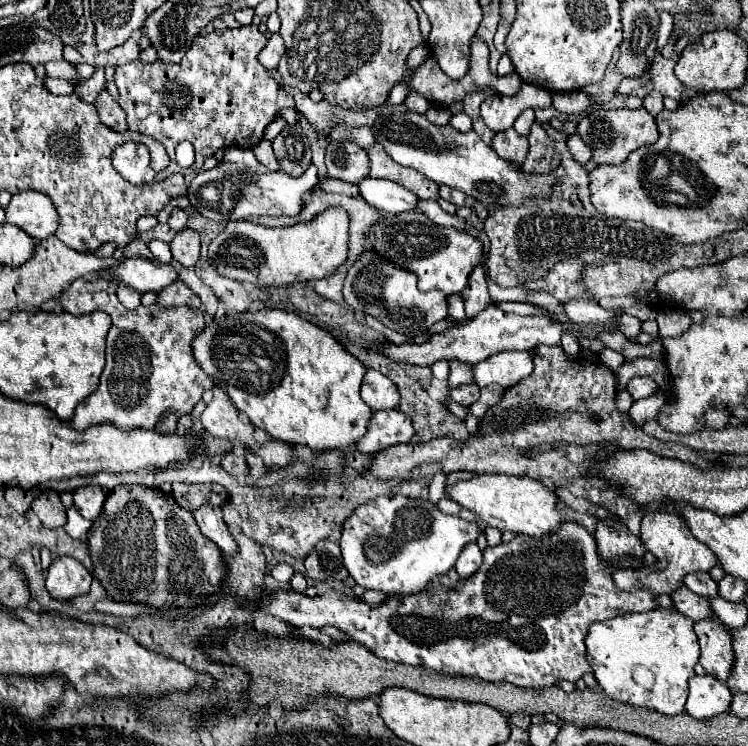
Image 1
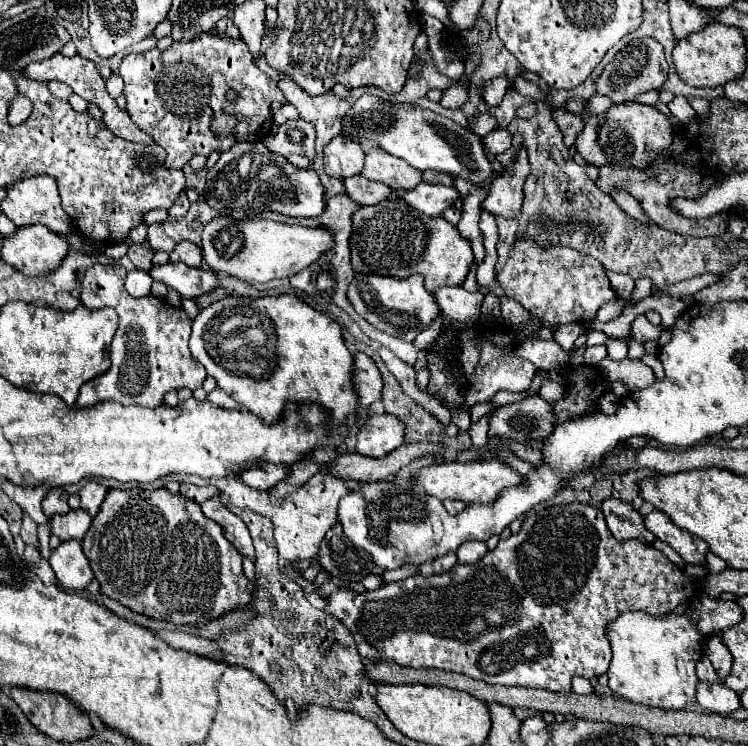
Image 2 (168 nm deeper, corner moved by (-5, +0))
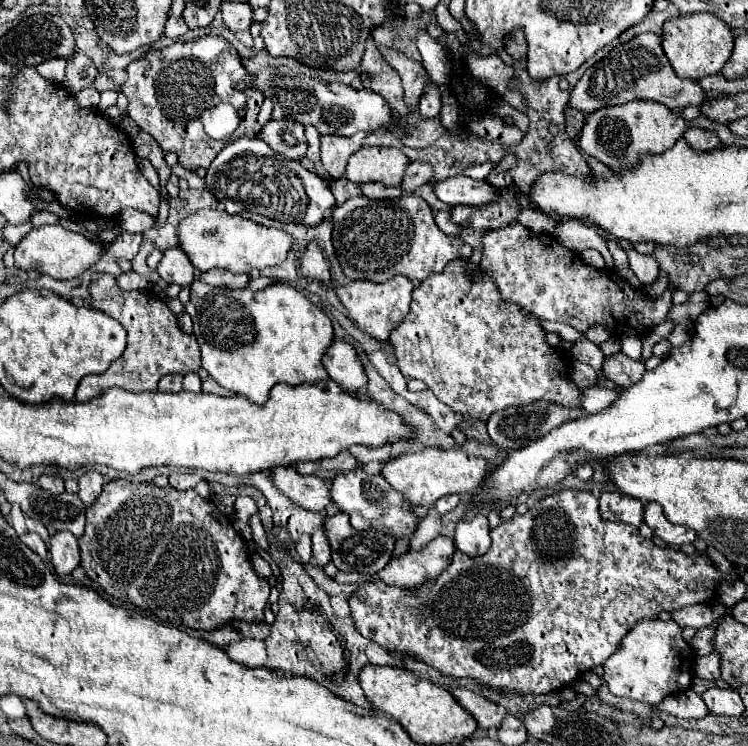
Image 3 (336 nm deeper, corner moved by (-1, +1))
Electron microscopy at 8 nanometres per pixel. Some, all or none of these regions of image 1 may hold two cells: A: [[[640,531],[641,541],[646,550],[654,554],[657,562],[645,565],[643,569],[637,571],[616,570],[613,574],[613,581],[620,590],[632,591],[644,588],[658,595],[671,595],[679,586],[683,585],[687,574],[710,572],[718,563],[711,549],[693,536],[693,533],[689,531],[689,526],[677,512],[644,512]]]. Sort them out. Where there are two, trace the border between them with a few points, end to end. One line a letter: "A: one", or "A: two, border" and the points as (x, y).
A: one

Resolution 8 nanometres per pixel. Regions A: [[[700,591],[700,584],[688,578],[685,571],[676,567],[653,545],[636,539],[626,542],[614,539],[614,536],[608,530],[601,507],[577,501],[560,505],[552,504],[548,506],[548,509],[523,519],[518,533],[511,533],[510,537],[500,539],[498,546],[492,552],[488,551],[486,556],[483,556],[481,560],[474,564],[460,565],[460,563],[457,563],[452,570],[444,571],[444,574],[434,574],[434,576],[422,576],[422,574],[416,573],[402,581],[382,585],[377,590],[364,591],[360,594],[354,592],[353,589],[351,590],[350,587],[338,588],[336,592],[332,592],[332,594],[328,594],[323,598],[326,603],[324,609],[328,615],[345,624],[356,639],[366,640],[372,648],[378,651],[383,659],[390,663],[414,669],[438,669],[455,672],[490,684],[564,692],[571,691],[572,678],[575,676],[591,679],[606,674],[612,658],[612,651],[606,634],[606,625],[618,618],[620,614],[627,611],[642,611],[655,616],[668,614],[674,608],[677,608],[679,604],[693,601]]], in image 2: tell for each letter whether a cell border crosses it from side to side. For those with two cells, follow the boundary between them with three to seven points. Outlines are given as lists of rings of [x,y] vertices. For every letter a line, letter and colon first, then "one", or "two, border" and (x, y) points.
A: one

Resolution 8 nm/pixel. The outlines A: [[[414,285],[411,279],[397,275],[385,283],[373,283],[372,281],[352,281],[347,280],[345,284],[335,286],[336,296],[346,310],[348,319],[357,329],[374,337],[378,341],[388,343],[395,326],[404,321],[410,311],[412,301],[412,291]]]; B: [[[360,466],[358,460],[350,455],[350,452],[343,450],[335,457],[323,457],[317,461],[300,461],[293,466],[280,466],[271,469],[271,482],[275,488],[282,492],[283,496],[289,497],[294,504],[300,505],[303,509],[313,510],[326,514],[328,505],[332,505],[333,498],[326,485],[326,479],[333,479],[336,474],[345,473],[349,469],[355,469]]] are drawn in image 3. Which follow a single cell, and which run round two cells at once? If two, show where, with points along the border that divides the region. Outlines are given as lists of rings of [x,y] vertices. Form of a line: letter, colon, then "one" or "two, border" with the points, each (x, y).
A: one
B: two, border (293, 466), (301, 474), (313, 474), (325, 480)

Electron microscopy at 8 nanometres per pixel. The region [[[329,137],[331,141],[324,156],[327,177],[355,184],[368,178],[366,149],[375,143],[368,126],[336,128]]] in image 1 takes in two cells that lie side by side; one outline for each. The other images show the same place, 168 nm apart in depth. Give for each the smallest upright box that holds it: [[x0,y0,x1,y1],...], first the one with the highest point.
[[329,126,375,149],[324,139,369,184]]

